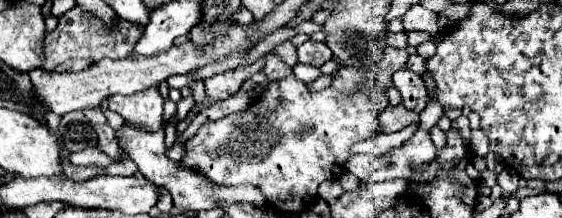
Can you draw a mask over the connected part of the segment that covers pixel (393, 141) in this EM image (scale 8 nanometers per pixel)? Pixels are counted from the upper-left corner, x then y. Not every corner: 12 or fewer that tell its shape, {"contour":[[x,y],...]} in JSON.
{"contour":[[416,126],[396,134],[379,134],[376,143],[381,154],[402,146],[414,136]]}

